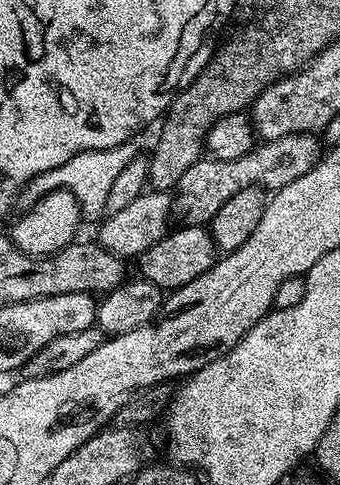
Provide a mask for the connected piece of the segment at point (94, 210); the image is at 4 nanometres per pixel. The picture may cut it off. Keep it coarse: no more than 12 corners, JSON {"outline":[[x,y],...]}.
{"outline":[[134,142],[79,151],[30,179],[17,195],[31,208],[61,189],[87,219],[106,212]]}

